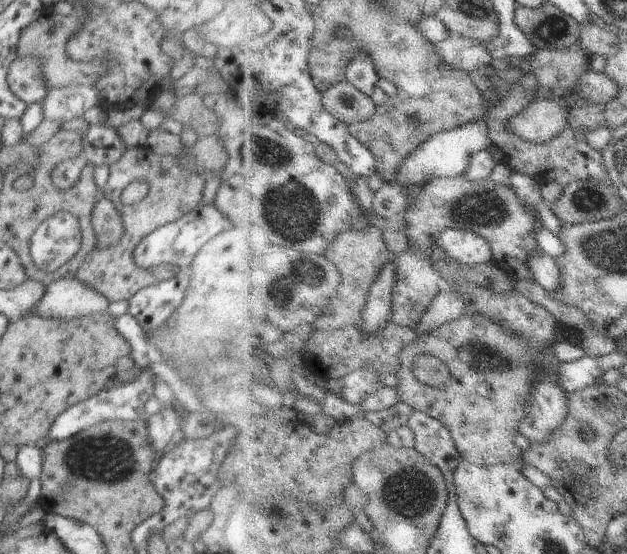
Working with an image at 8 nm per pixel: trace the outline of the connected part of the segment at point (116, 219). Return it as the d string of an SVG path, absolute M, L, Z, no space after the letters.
M103 197L95 205L91 215L91 223L98 247L112 247L123 236L122 218L109 199Z

